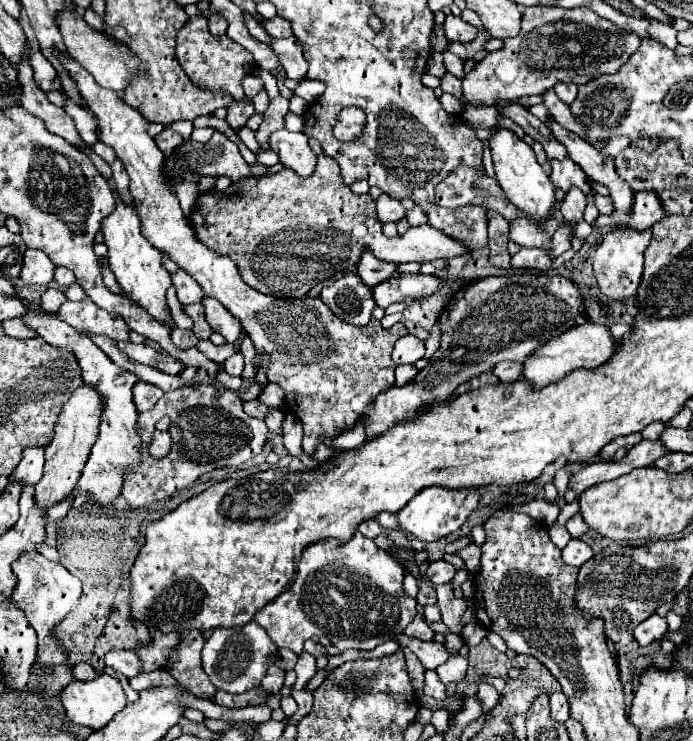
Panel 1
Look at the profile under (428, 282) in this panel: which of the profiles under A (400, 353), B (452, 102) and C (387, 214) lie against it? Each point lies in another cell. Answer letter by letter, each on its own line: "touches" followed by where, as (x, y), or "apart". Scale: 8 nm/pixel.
A: apart
B: apart
C: apart

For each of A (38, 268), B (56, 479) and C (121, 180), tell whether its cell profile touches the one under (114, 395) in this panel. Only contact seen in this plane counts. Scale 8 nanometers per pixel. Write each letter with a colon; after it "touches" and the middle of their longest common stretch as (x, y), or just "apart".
A: apart
B: touches (99, 427)
C: apart

